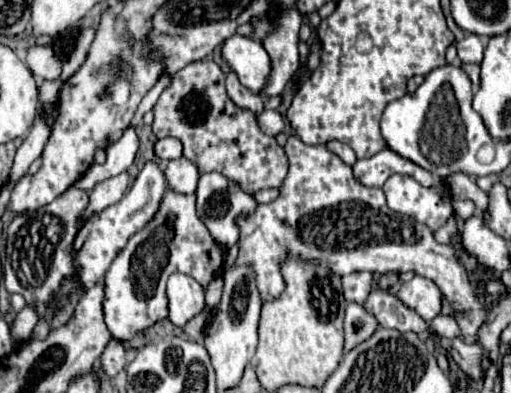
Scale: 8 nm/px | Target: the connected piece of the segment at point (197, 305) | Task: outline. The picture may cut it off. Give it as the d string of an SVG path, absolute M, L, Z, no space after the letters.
M173 273L169 277L167 297L169 297L169 321L175 327L183 327L183 323L189 323L205 307L203 287L193 277L183 273Z

